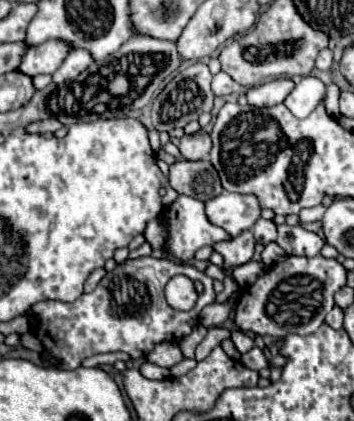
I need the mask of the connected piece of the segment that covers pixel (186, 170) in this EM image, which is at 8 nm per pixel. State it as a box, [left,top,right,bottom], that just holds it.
[169,159,223,201]

